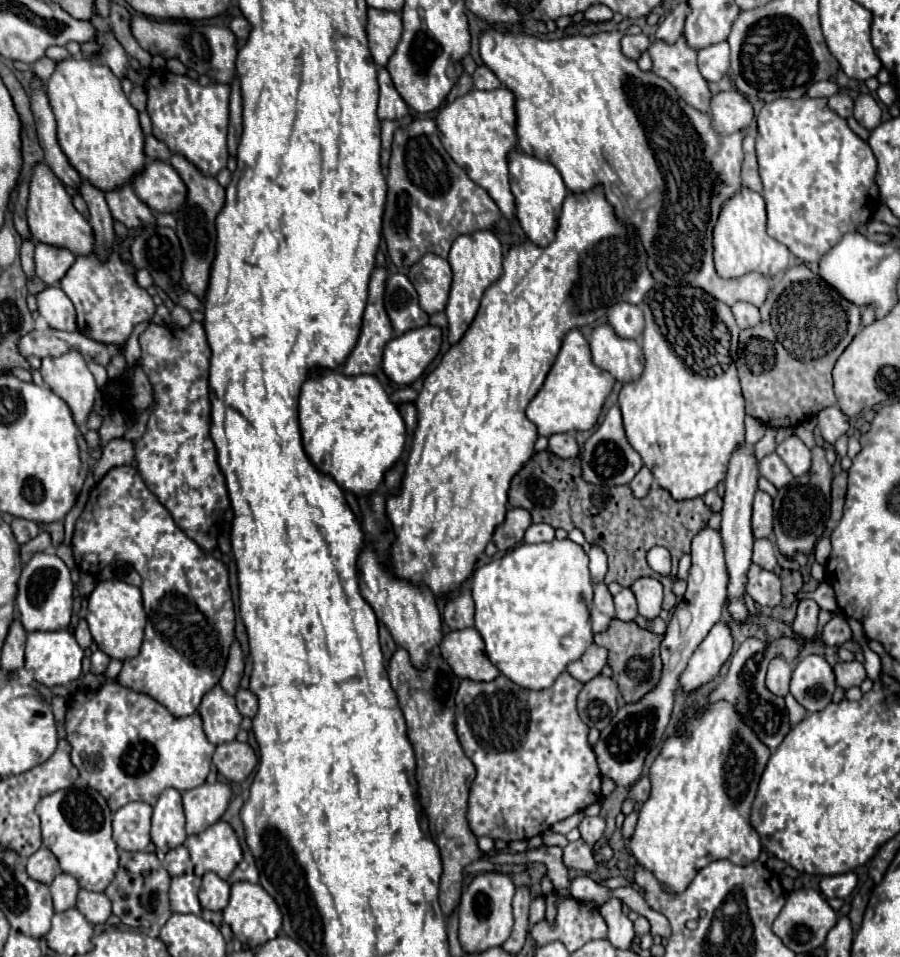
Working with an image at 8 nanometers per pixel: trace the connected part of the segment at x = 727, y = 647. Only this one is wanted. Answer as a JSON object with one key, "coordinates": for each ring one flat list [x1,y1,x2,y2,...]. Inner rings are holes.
{"coordinates":[[716,622,708,636,702,640,694,656,690,658,682,678,680,686,686,692,692,692,694,688,700,688,708,684,720,670,720,666,730,658,732,654,732,632,726,622]]}

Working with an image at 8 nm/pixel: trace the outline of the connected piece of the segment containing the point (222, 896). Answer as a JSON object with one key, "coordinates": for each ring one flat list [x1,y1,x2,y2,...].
{"coordinates":[[208,872,202,878,200,888,200,904,208,910,224,910,230,900,230,884,218,878,214,872]]}

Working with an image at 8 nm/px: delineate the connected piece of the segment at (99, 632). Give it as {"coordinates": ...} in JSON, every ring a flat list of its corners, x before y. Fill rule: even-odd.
{"coordinates":[[122,580,98,582,88,598,86,620,88,620,94,642,110,658,126,660,126,658,134,658,140,652,142,638,144,638,144,626,146,626,146,614,142,608,140,588,126,584]]}

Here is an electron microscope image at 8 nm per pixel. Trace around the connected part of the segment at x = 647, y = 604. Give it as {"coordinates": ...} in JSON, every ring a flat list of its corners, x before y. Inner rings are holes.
{"coordinates":[[638,578,632,584,632,592,638,600,638,612,648,618,654,620,660,610,662,610,662,584,654,578]]}

